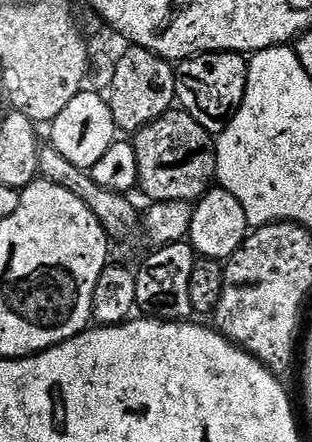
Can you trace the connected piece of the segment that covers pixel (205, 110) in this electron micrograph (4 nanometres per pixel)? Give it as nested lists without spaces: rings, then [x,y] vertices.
[[[202,52],[180,61],[175,68],[177,74],[176,103],[199,126],[209,132],[220,134],[233,120],[247,90],[249,60],[240,52]]]

